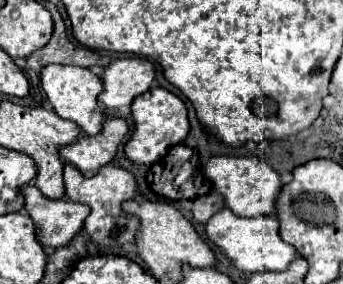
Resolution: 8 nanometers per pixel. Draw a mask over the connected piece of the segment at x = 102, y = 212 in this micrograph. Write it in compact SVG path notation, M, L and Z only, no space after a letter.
M64 164L64 186L66 186L66 194L74 196L72 200L84 202L90 206L90 214L84 220L84 228L86 228L88 236L92 238L92 242L96 242L102 248L120 248L124 244L134 242L134 234L136 234L140 222L136 222L136 218L132 218L132 216L124 214L124 210L120 210L120 202L136 196L136 180L134 180L132 172L128 172L120 166L114 166L114 164L106 164L94 176L86 178L76 166Z

